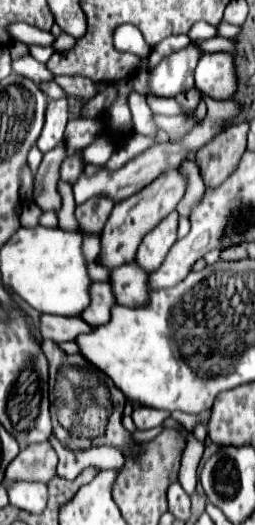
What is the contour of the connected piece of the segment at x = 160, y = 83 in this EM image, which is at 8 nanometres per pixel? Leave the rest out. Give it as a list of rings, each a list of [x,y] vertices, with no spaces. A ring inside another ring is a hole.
[[[187,45],[185,49],[165,57],[153,71],[151,71],[151,83],[149,93],[161,95],[161,97],[175,97],[181,91],[187,91],[193,87],[193,71],[197,65],[197,59],[203,55],[203,51],[197,51],[197,47]]]

